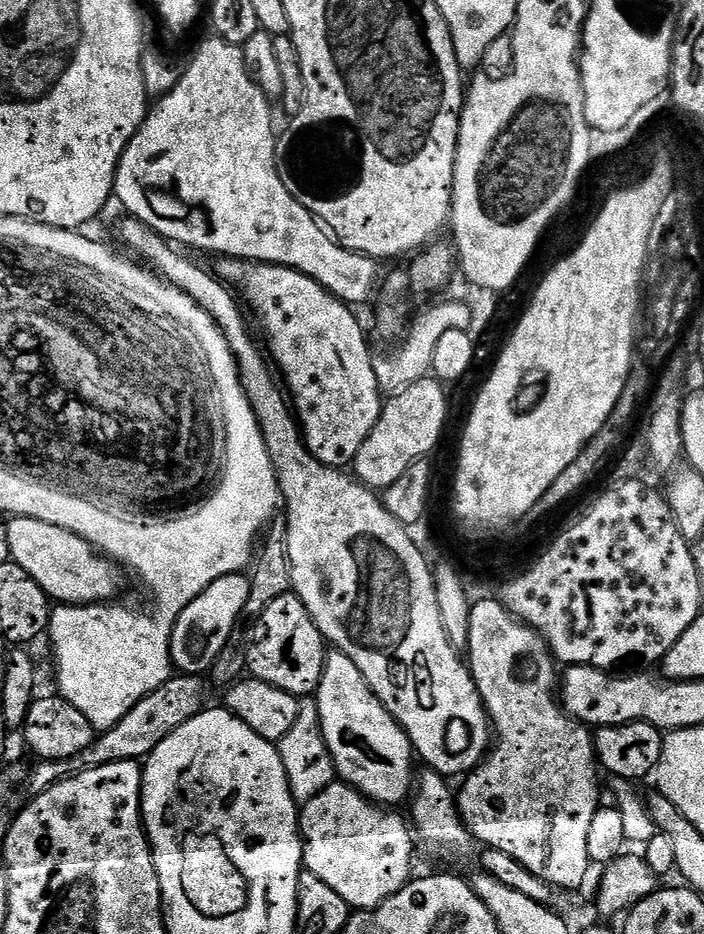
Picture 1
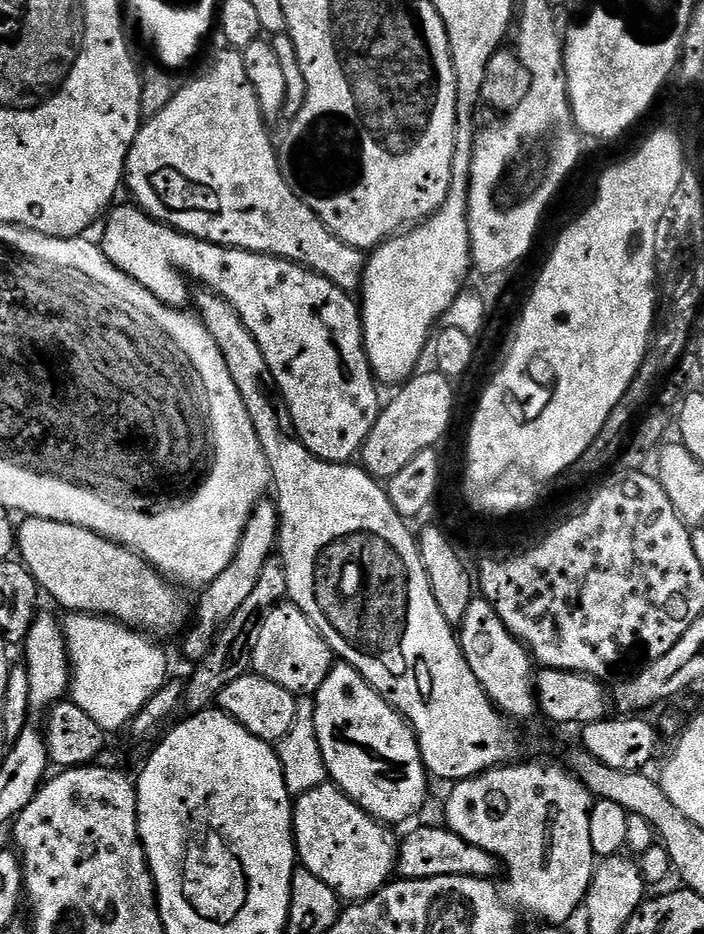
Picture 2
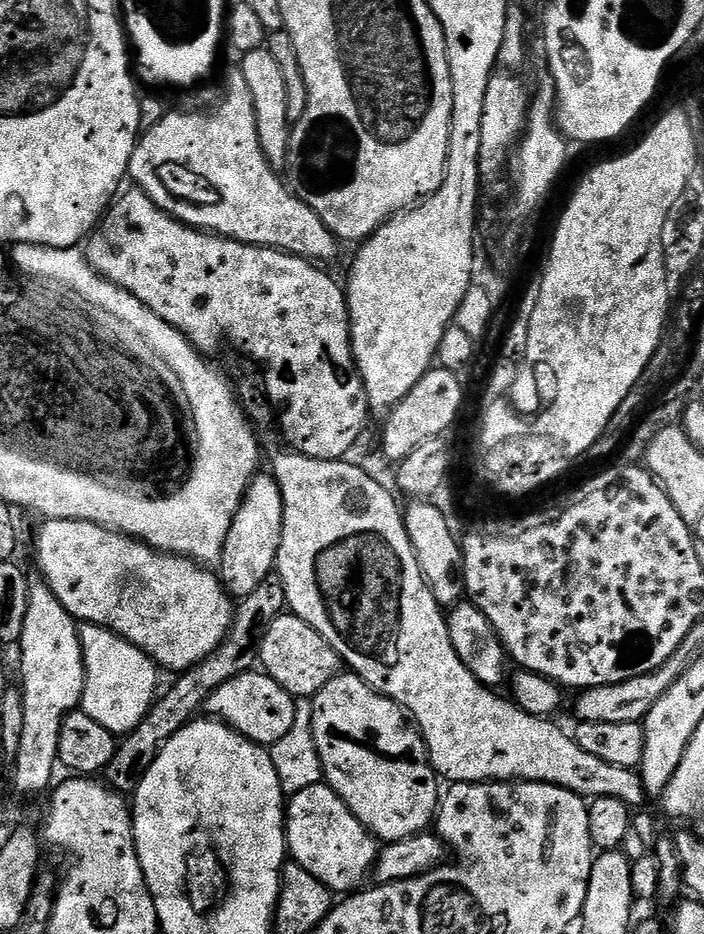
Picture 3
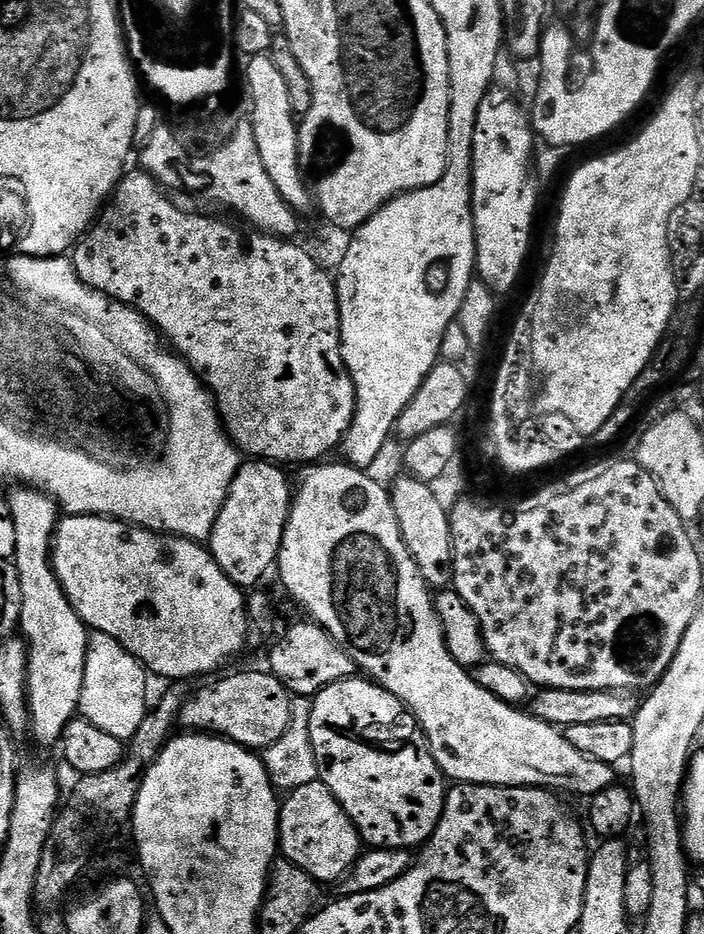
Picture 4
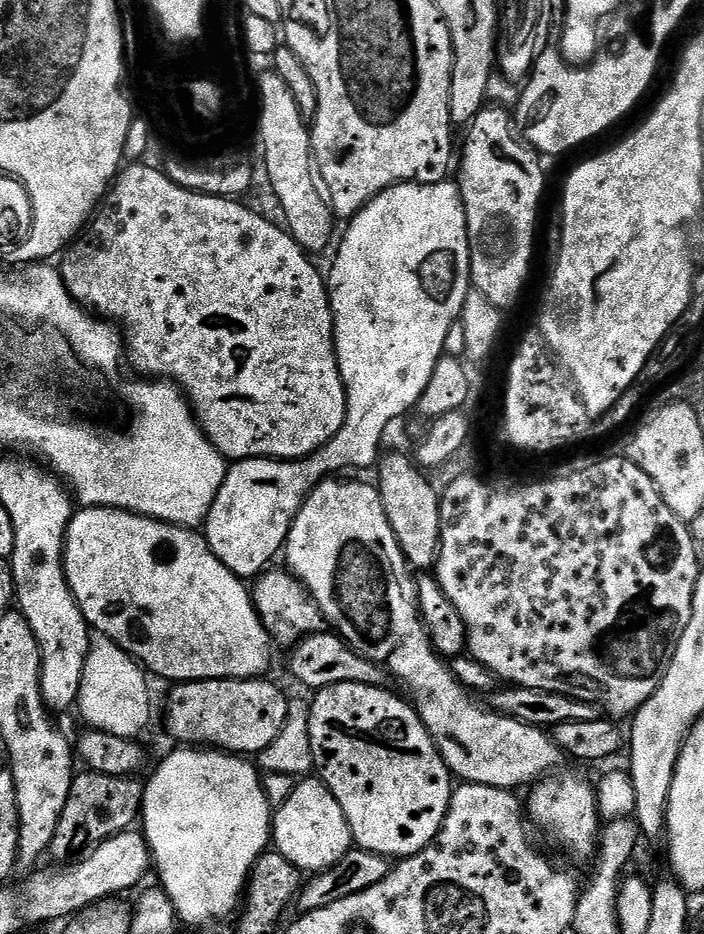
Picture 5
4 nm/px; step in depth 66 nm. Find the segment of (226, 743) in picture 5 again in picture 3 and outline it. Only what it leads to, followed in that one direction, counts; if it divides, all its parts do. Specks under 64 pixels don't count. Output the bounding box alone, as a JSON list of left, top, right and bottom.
[206,670,297,746]

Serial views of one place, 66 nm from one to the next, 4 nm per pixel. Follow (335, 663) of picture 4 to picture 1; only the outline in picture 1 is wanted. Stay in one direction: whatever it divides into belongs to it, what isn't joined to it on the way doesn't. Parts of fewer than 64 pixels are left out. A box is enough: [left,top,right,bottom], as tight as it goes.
[246,591,326,698]

